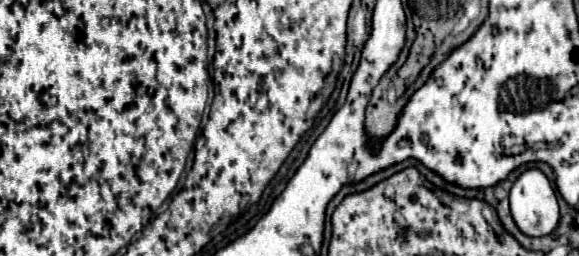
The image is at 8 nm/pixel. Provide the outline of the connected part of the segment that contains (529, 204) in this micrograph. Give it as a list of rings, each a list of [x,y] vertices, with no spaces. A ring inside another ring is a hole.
[[[526,170],[510,192],[510,210],[526,236],[546,236],[560,220],[558,200],[550,180],[540,170]]]

